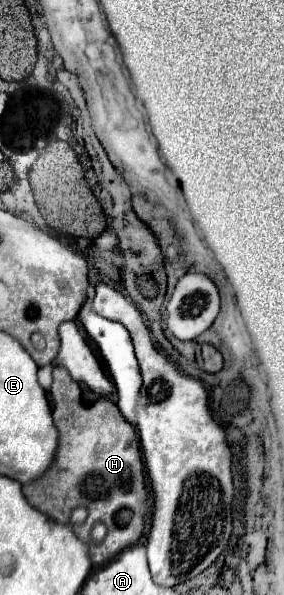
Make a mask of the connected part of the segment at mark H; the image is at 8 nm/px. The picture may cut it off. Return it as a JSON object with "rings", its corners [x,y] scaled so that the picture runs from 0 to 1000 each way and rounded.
{"rings":[[[201,613],[187,620],[187,708],[208,721],[208,751],[187,782],[130,808],[81,815],[81,832],[102,849],[158,862],[201,879],[236,882],[243,862],[264,852],[299,852],[313,869],[292,882],[264,882],[257,896],[313,916],[320,886],[356,876],[377,882],[377,903],[356,916],[313,919],[313,936],[335,953],[370,950],[454,916],[475,916],[504,892],[511,872],[532,862],[525,825],[511,808],[511,785],[496,768],[496,748],[475,718],[419,694],[391,671],[349,667],[306,684],[292,657],[271,640]]]}

